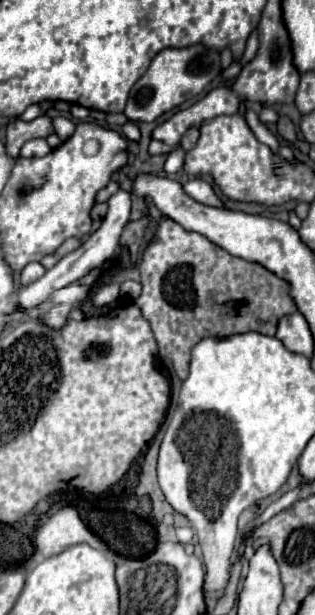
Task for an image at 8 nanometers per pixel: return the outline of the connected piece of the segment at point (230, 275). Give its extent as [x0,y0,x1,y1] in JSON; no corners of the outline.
[136,218,294,380]

